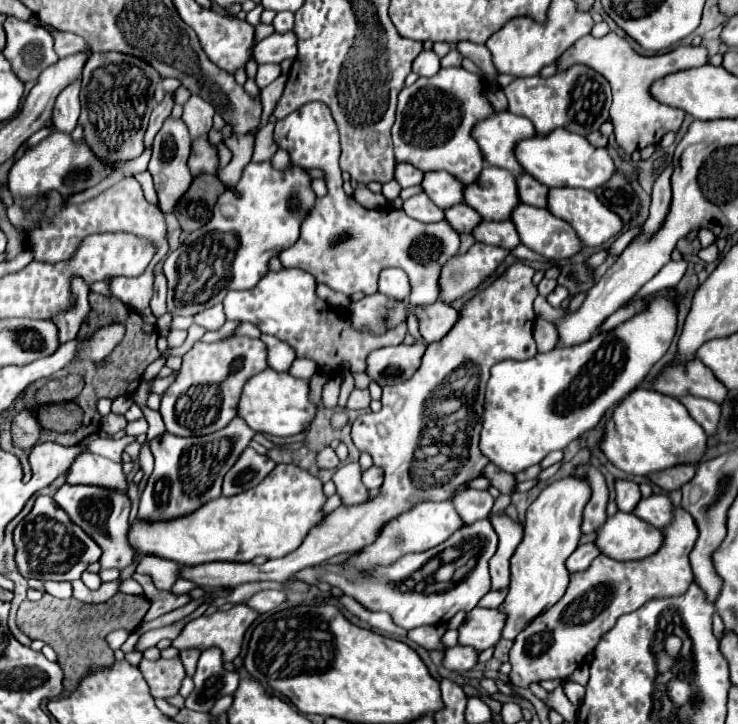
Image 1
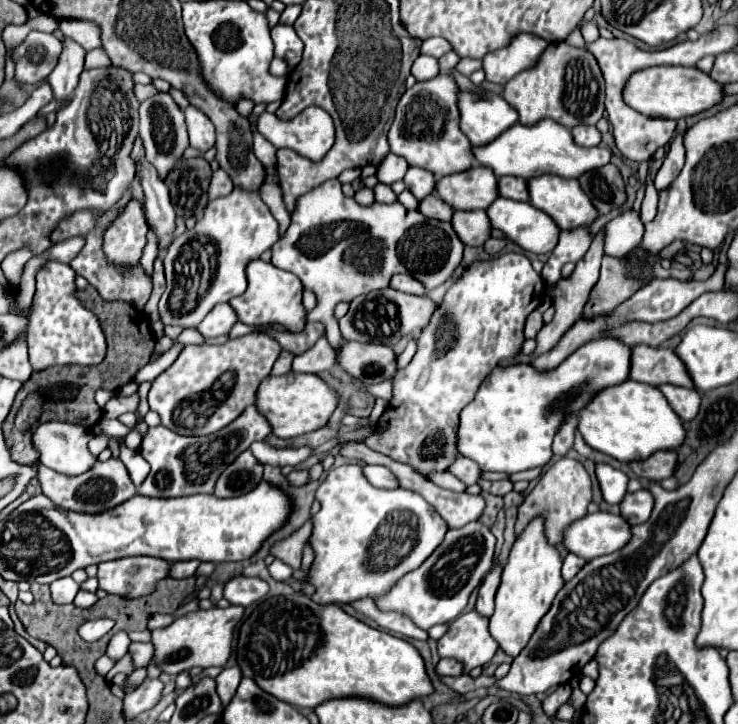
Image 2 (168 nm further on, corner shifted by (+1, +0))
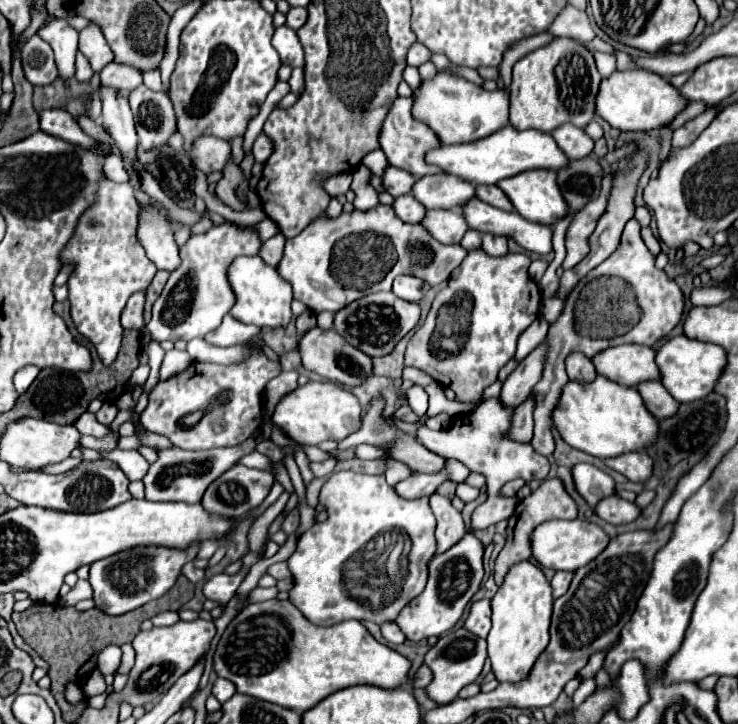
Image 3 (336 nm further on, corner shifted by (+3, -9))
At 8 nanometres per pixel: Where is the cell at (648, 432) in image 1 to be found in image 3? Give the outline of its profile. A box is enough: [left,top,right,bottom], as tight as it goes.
[552,374,658,460]

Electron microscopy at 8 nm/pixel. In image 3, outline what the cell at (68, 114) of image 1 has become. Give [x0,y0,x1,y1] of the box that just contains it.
[38,18,78,78]

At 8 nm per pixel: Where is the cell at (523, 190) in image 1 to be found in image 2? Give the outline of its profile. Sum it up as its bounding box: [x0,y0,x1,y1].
[498,177,528,201]

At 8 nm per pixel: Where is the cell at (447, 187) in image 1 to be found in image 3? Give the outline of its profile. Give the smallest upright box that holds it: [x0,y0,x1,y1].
[382,166,416,198]

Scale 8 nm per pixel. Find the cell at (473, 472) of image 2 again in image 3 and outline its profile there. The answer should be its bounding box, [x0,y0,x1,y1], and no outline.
[336,398,444,474]

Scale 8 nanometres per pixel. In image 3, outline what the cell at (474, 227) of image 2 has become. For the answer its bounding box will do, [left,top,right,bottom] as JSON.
[420,210,468,244]

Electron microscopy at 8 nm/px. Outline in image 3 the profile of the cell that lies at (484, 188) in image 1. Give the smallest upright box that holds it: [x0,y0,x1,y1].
[412,174,474,208]

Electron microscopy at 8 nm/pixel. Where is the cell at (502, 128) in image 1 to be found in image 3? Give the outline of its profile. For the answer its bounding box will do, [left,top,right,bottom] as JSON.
[412,70,508,144]

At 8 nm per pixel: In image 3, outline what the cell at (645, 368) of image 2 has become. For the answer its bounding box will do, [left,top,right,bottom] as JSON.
[592,344,660,386]

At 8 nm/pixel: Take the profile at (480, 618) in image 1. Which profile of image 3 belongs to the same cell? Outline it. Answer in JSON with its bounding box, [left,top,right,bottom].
[424,628,486,706]

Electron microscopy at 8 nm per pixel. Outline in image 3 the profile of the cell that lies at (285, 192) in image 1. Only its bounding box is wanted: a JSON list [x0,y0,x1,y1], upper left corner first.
[146,224,262,342]

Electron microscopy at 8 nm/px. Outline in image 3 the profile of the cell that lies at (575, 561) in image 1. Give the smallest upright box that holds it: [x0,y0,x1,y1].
[550,572,572,598]

